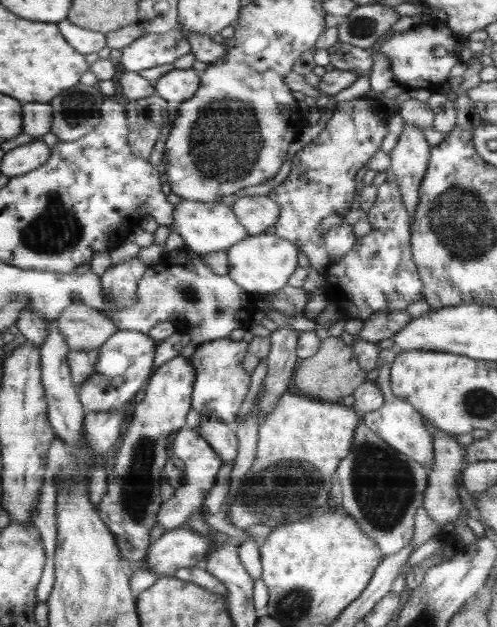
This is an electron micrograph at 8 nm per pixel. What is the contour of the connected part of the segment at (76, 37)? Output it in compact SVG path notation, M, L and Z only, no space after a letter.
M65 19L57 22L61 35L69 45L83 55L97 53L100 49L107 46L104 33L99 33L91 29L85 29L83 26L75 25Z

